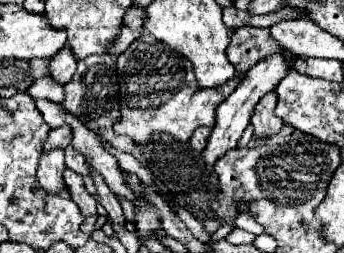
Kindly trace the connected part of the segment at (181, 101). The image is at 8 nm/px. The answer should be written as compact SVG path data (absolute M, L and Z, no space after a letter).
M144 32L122 56L118 56L120 88L126 92L122 96L122 120L114 126L116 134L130 136L136 144L146 144L152 134L170 134L178 140L190 140L196 128L216 124L216 108L226 100L240 78L234 76L222 88L208 88L206 98L194 98L202 88L194 76L192 62L182 54L174 52L170 46L158 42L150 32Z

